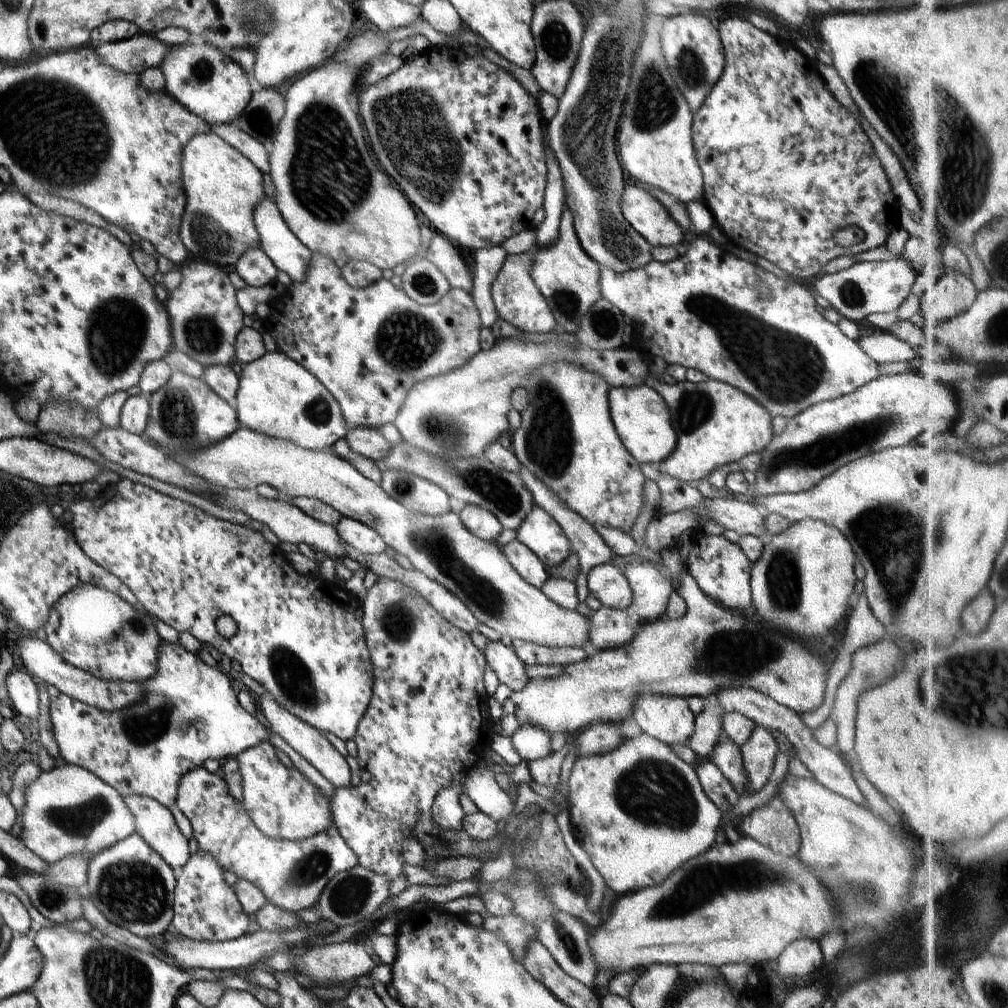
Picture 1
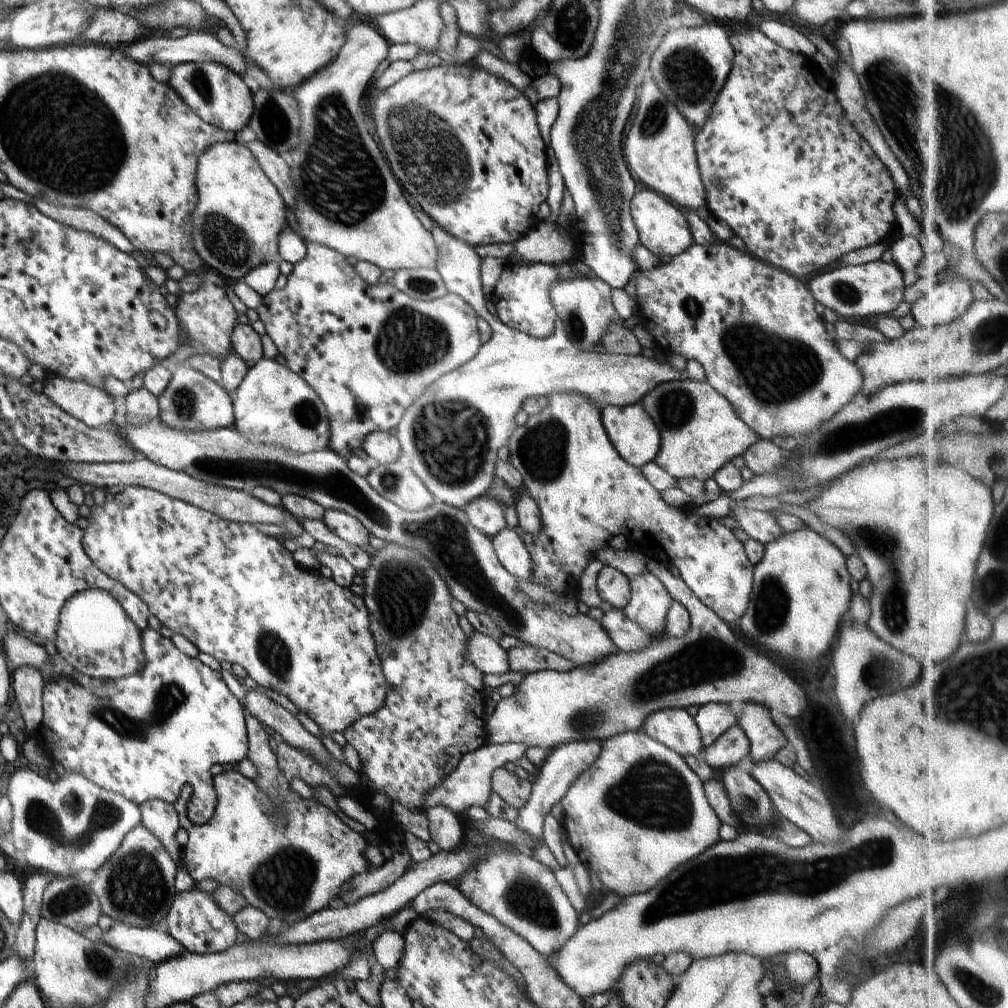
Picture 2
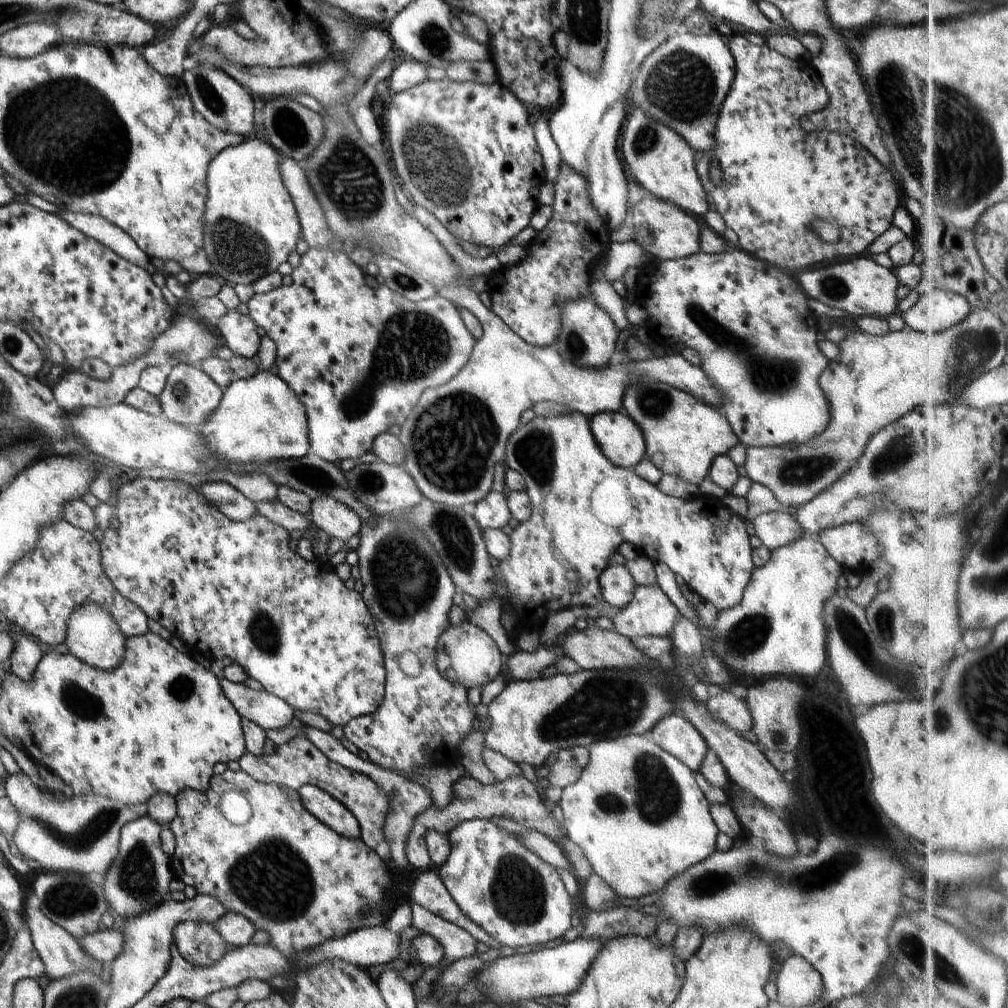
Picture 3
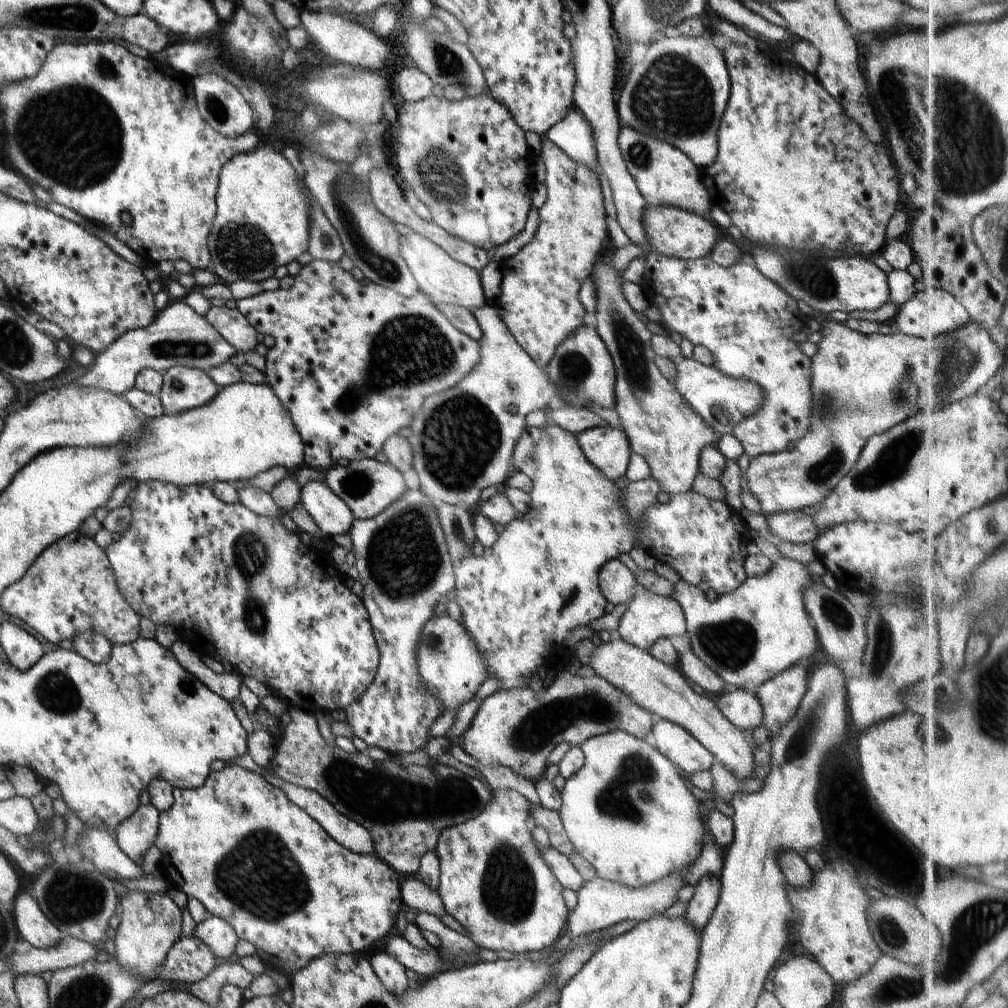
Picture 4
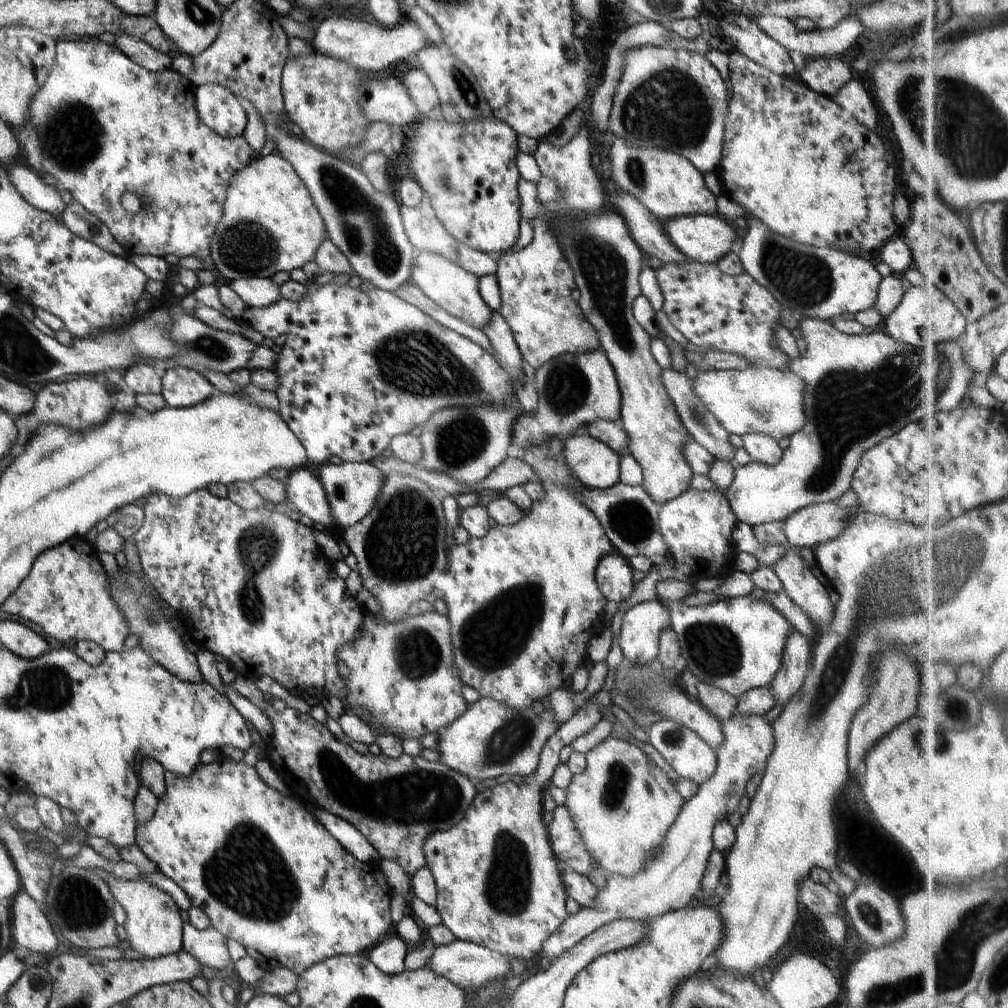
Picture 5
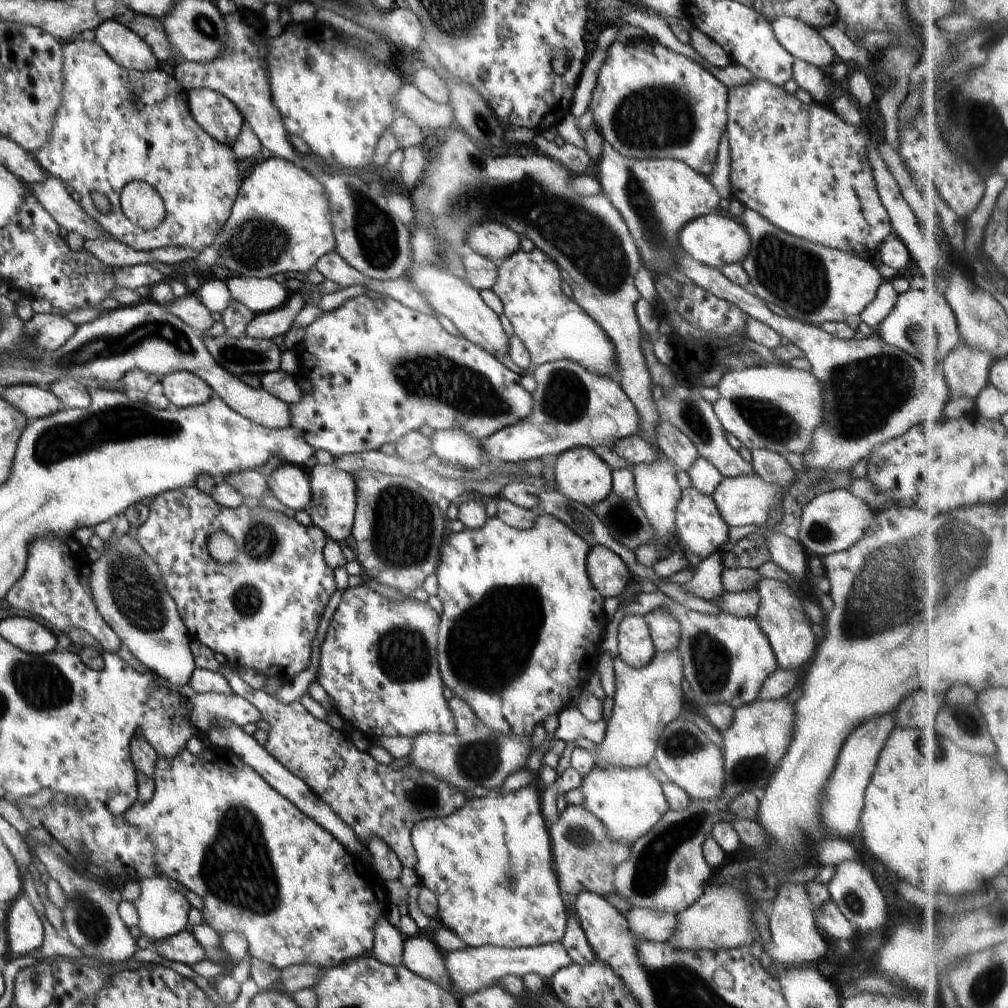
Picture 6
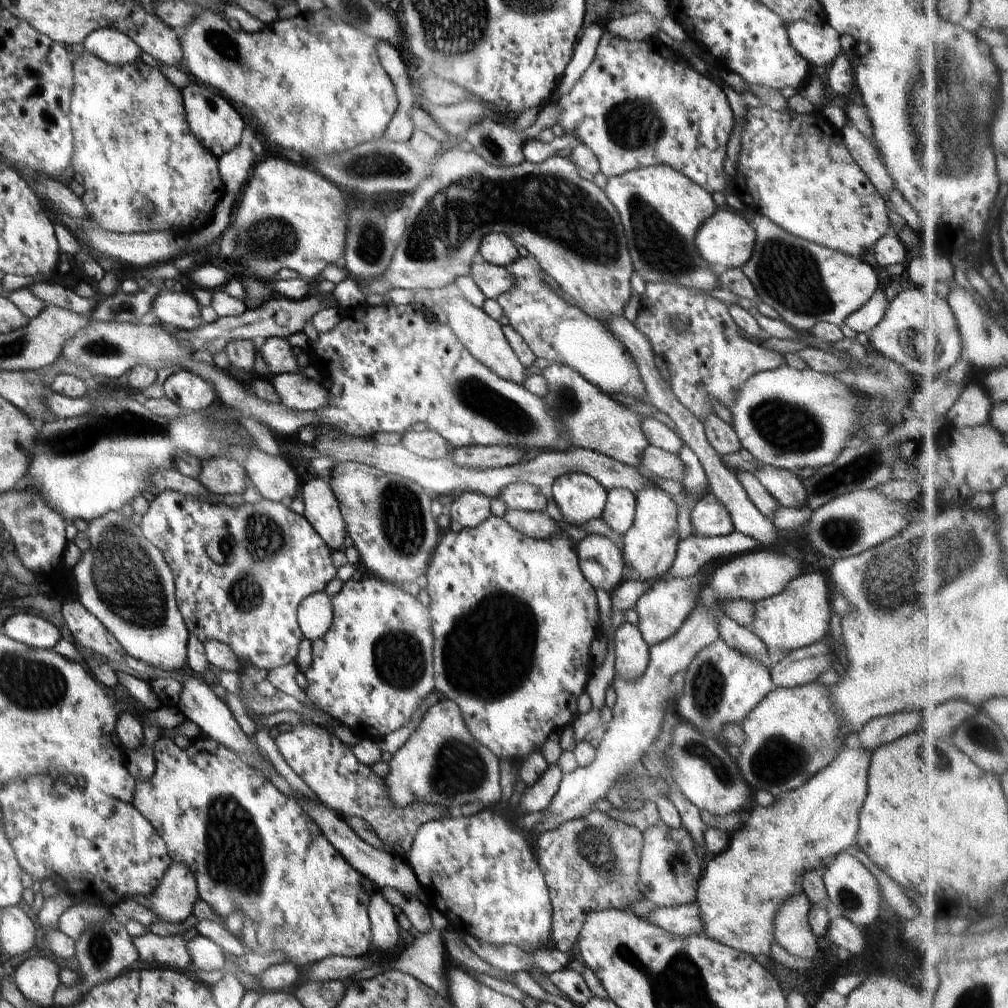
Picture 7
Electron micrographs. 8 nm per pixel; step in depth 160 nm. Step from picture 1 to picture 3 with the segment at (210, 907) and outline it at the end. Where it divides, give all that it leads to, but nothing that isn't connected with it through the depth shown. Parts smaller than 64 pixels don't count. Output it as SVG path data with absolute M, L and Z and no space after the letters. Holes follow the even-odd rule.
M184 921L173 930L174 948L191 965L208 967L216 964L226 952L225 940L208 923Z

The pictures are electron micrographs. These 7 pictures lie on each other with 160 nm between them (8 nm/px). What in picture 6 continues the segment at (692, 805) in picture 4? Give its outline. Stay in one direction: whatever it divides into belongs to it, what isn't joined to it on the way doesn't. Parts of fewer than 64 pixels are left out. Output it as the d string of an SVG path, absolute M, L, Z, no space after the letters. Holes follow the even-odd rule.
M594 767L590 774L582 779L580 788L585 798L580 805L602 821L609 839L624 841L630 846L637 838L646 834L646 831L651 829L669 810L661 783L646 767L635 769L628 767L597 769Z

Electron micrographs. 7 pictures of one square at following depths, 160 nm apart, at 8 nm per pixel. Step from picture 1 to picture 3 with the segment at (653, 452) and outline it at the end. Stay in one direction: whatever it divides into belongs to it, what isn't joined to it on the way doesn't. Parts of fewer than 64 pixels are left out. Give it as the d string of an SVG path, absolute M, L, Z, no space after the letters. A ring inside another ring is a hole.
M626 413L594 415L589 427L602 454L616 467L632 469L645 457L642 431Z

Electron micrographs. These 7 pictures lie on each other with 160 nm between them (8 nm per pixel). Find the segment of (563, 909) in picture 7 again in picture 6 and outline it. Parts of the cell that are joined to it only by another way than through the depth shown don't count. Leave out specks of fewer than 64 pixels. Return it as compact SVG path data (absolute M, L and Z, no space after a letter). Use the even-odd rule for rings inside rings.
M568 805L560 813L560 821L548 827L550 844L552 847L553 870L557 874L559 891L568 909L582 891L590 891L601 897L615 892L614 871L619 864L626 862L631 855L631 846L624 841L613 841L607 835L606 827L598 820L594 814L589 813L582 805Z

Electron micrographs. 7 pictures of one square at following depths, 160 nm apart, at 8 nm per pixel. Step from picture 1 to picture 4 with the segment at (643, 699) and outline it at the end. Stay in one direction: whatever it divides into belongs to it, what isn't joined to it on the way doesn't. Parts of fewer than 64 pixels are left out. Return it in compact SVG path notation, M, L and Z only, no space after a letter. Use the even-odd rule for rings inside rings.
M655 719L650 735L653 746L685 775L708 771L717 758L679 724Z

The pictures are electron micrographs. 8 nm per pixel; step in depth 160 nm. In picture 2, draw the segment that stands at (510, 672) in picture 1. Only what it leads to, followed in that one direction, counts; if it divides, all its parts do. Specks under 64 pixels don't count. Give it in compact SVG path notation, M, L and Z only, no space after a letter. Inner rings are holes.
M474 631L466 643L465 658L485 674L506 674L509 671L507 650L492 639Z

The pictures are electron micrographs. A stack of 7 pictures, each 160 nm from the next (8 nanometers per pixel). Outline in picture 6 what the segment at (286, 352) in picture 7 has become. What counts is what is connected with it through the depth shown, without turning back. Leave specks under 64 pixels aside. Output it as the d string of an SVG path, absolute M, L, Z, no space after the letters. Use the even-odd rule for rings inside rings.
M226 334L217 337L202 337L208 352L216 363L231 375L261 375L280 369L280 356L283 347L277 346L272 339L235 339Z

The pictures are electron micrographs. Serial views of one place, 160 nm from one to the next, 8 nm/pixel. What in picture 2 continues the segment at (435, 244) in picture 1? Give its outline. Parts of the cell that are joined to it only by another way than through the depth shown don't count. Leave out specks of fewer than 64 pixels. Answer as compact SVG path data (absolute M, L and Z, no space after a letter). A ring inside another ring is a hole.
M433 225L431 234L438 254L436 270L444 280L447 293L464 298L492 330L492 338L480 346L474 358L432 382L424 396L406 410L396 428L395 438L401 452L408 457L414 474L426 482L436 501L462 509L486 494L490 482L496 478L497 453L508 445L516 428L514 418L522 402L530 396L578 392L590 396L602 411L606 406L638 403L662 383L689 380L685 371L658 362L647 352L633 356L580 350L568 339L560 318L556 318L554 333L547 338L535 338L505 326L485 307L480 256L456 236Z

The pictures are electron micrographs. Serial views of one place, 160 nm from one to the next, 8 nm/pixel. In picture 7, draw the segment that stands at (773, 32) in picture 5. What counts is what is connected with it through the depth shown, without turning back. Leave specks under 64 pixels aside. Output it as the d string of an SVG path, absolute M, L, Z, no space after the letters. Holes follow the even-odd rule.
M794 21L786 28L790 44L813 69L831 64L842 50L840 35L828 23L816 26L806 21Z

